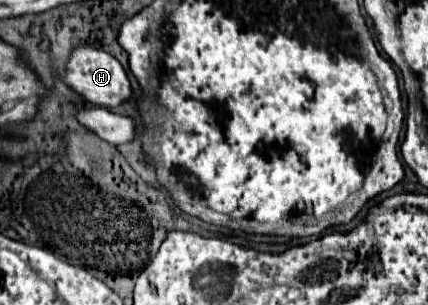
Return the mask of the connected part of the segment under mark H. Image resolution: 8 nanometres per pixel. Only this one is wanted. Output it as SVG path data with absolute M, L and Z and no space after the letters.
M91 47L73 49L73 53L67 61L65 83L71 89L75 89L79 95L83 95L85 101L89 101L93 105L101 105L101 107L117 107L117 105L125 103L127 99L131 99L131 95L133 95L133 87L127 79L127 73L121 67L121 63L113 55L99 51L99 49L91 49Z

